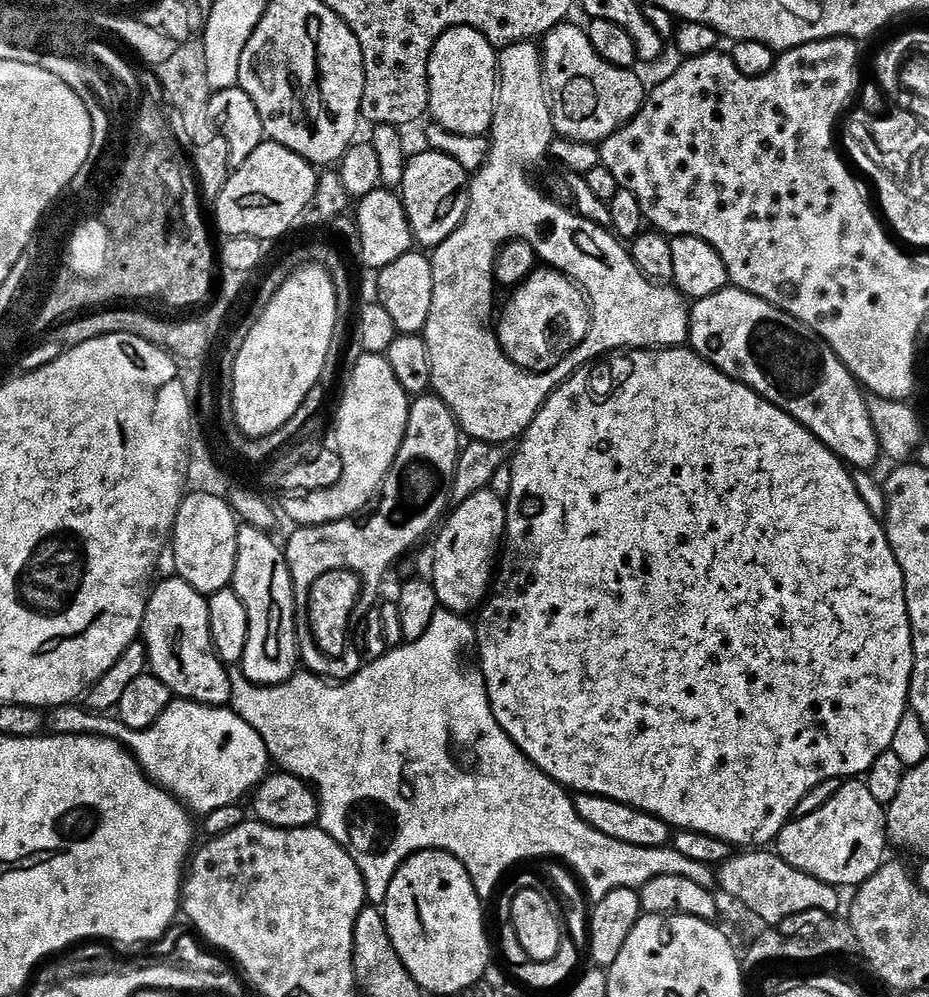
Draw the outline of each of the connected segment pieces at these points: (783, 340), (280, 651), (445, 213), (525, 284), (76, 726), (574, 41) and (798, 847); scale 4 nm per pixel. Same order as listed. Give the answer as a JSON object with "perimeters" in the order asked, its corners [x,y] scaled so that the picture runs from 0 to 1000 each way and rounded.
{"perimeters":[[[[791,287],[748,302],[743,316],[745,352],[843,413],[849,413],[910,465],[921,471],[942,470],[949,452],[938,422],[935,398],[884,337],[841,309]]],[[[259,525],[256,532],[256,556],[249,589],[265,608],[269,620],[269,636],[265,640],[265,656],[260,673],[271,686],[307,686],[319,677],[325,666],[324,635],[319,635],[319,599],[316,584],[305,549],[293,543],[290,535]]],[[[460,150],[445,155],[435,171],[428,193],[435,203],[435,213],[443,228],[447,244],[456,251],[468,251],[499,222],[504,210],[506,175],[475,152]]],[[[590,267],[576,270],[550,294],[534,325],[534,338],[543,356],[568,373],[591,374],[601,361],[601,349],[594,331],[601,330],[603,344],[620,346],[634,340],[637,331],[637,310],[628,290],[610,276]]],[[[186,701],[183,708],[157,733],[140,732],[124,717],[101,714],[89,705],[67,706],[55,711],[50,718],[50,730],[61,738],[104,738],[127,742],[145,758],[151,769],[167,785],[185,795],[199,809],[217,818],[248,807],[257,805],[263,796],[267,797],[279,789],[292,769],[292,758],[281,737],[267,724],[247,709],[227,710],[224,706],[209,705],[207,702]]],[[[608,22],[592,29],[583,40],[583,55],[594,105],[594,121],[598,127],[600,137],[645,146],[652,138],[657,138],[657,134],[674,126],[691,110],[695,99],[695,87],[693,88],[692,82],[689,81],[688,74],[680,68],[666,68],[652,62],[652,58],[648,58],[644,50],[639,50],[628,27],[619,28],[616,22]]],[[[914,781],[901,790],[904,791],[884,810],[849,822],[833,844],[833,854],[850,869],[897,891],[917,893],[932,886],[954,866],[952,858],[958,854],[954,810],[925,781]]]]}

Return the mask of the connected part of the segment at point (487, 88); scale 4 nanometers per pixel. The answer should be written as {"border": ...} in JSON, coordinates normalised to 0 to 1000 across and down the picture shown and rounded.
{"border":[[[485,28],[471,38],[461,63],[461,112],[473,127],[498,136],[519,136],[534,117],[536,91],[536,52],[512,28]]]}

